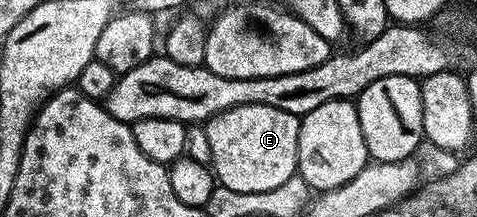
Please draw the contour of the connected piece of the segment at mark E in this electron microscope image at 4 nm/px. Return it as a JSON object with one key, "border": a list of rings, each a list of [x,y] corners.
{"border":[[[239,105],[208,119],[205,128],[212,150],[211,165],[216,180],[224,187],[237,189],[237,193],[265,193],[285,185],[289,177],[297,174],[299,165],[299,120],[300,116],[285,113],[285,109],[273,109],[273,105]]]}

